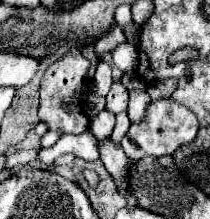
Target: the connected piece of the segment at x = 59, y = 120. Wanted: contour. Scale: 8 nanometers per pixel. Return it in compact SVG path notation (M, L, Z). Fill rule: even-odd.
M70 48L60 60L56 60L54 64L48 66L48 70L44 72L42 84L40 84L40 120L44 120L50 130L60 130L62 134L82 134L84 130L88 130L90 120L84 114L82 106L78 106L78 110L68 112L66 110L66 102L72 100L76 96L76 92L84 86L86 82L86 70L88 70L90 62L80 54L78 48Z

